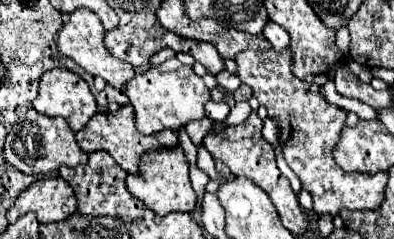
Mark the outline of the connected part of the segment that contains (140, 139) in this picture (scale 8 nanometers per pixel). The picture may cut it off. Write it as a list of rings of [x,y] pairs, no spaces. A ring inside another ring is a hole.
[[[129,105],[121,107],[117,113],[95,113],[93,119],[89,119],[89,123],[79,133],[75,133],[75,137],[77,137],[79,147],[85,153],[107,151],[127,173],[137,173],[139,157],[145,151],[153,151],[153,149],[159,149],[159,147],[175,147],[179,143],[177,131],[159,131],[159,133],[153,133],[153,135],[141,135],[135,129],[133,107],[129,107]]]

